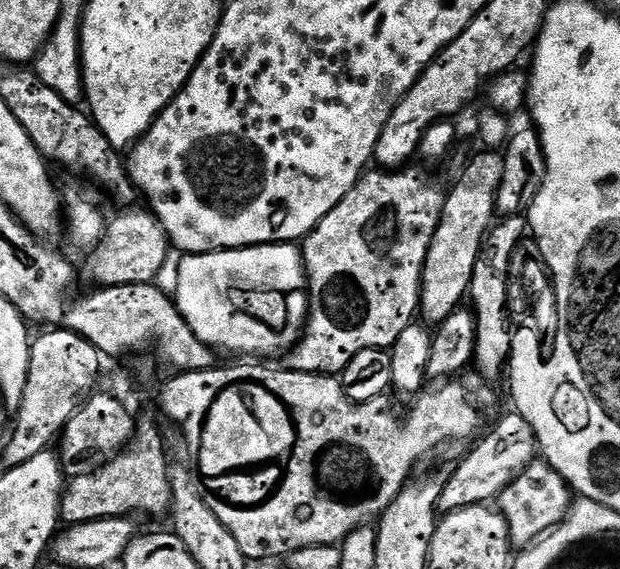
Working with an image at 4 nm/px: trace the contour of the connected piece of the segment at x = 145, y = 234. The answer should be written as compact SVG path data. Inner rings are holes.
M127 207L120 217L111 217L103 239L88 252L81 277L97 287L108 285L150 285L155 276L167 265L169 242L167 232L161 227L154 213L146 208Z

